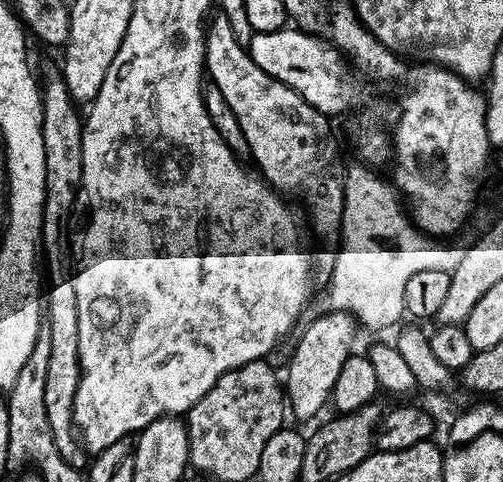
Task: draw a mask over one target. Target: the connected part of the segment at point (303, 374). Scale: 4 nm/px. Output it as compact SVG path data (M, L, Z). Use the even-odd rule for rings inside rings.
M330 310L329 313L311 322L300 337L289 363L289 371L285 374L286 398L293 416L301 421L313 418L332 398L335 380L343 364L351 356L351 345L355 333L359 330L356 318L348 312Z

